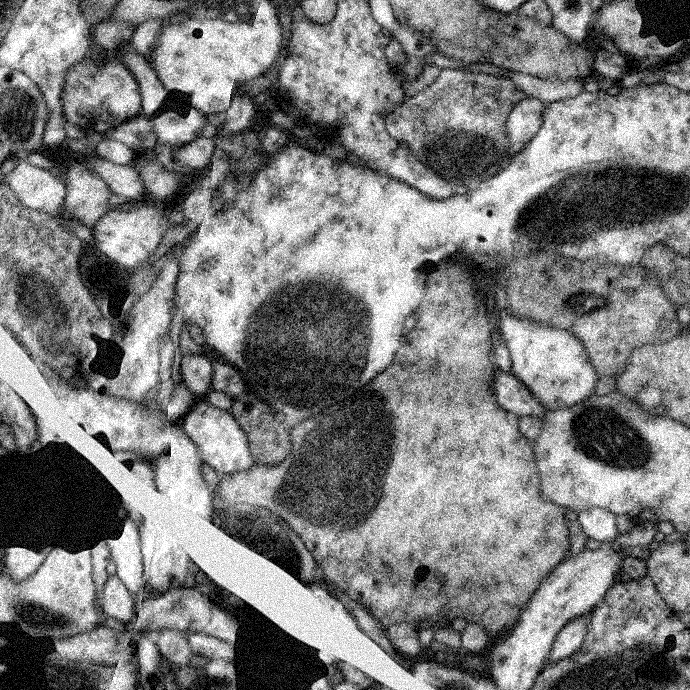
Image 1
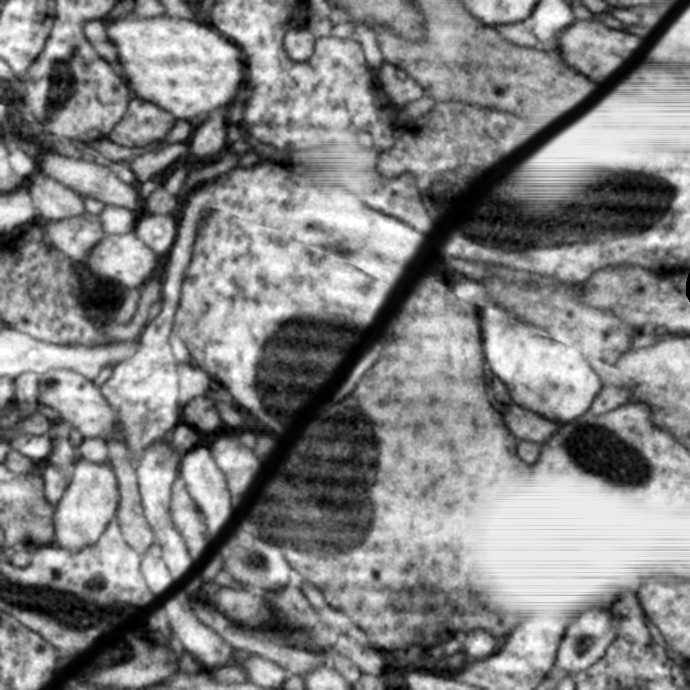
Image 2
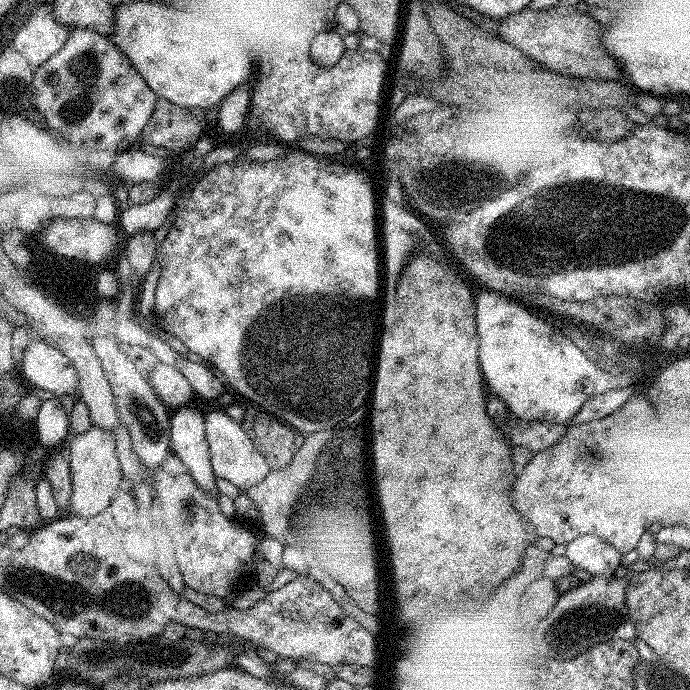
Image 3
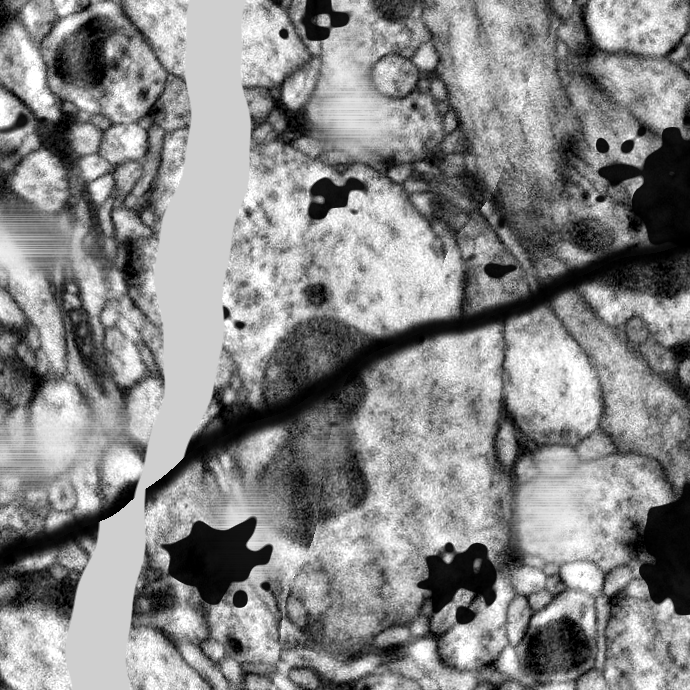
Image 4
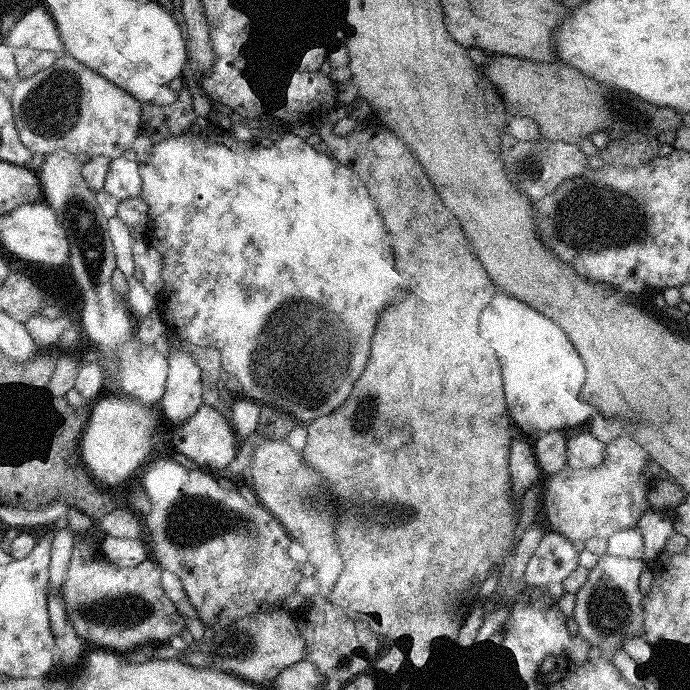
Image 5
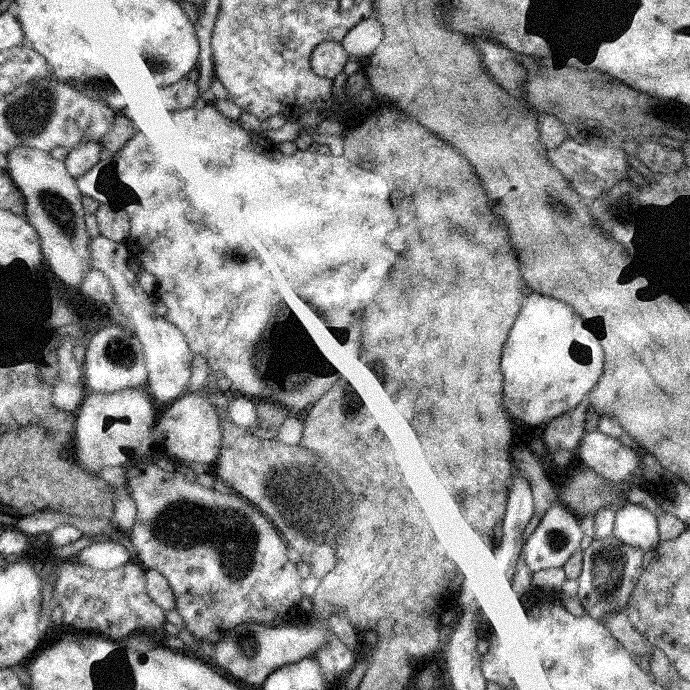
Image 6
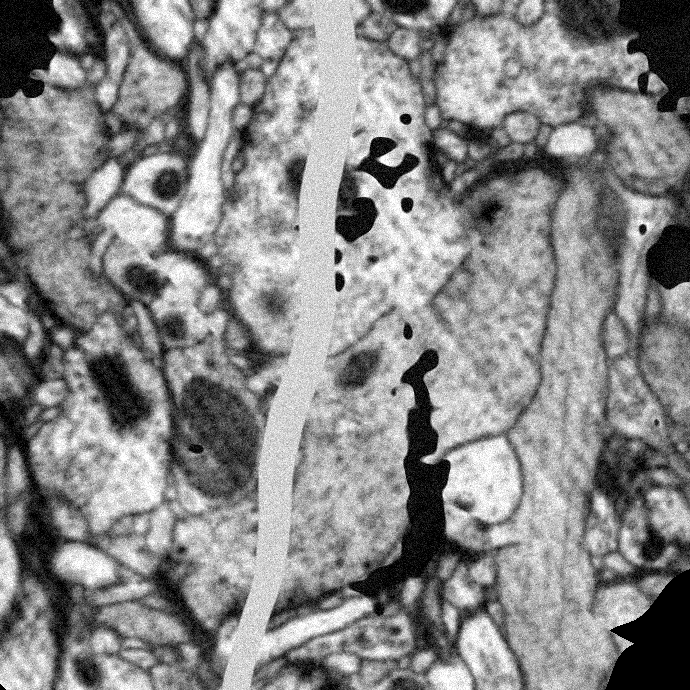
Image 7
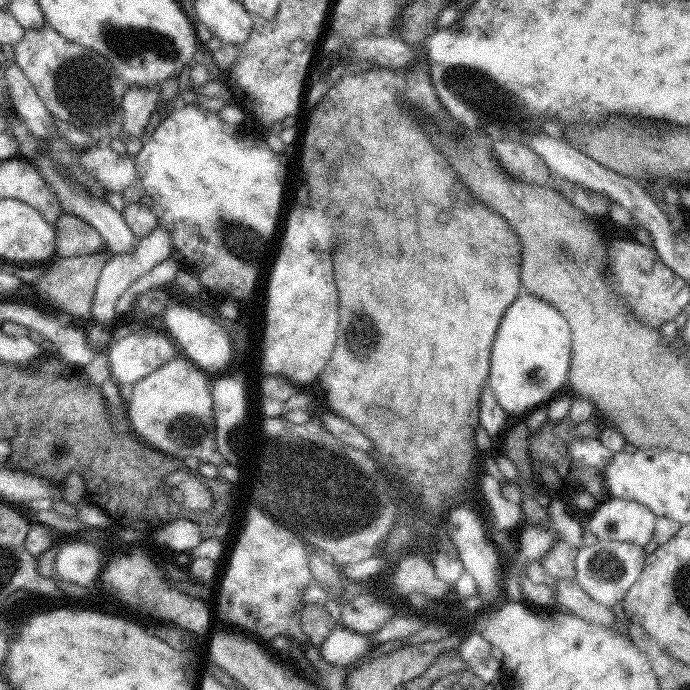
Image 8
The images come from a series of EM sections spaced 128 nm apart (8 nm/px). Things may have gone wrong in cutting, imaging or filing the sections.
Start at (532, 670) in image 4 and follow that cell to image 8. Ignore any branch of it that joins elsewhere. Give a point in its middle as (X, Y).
(606, 571)

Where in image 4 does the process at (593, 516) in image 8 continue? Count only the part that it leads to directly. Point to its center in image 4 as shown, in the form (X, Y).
(584, 576)

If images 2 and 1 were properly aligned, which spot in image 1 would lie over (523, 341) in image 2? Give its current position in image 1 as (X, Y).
(539, 324)

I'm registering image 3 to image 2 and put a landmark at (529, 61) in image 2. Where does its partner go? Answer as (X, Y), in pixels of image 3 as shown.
(515, 58)

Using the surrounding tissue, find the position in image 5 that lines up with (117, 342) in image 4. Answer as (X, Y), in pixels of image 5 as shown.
(148, 367)

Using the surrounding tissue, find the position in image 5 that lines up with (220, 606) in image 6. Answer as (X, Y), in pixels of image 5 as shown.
(236, 607)

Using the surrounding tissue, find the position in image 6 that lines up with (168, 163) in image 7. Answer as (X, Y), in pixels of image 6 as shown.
(106, 338)

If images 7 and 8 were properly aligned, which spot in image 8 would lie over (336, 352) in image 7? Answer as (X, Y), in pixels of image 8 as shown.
(327, 362)

